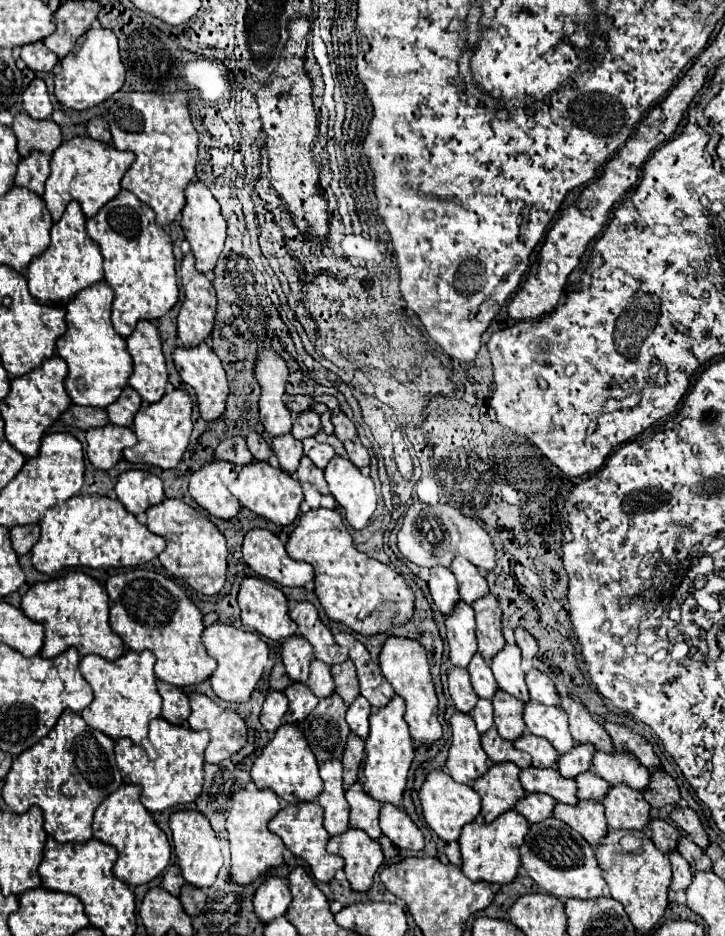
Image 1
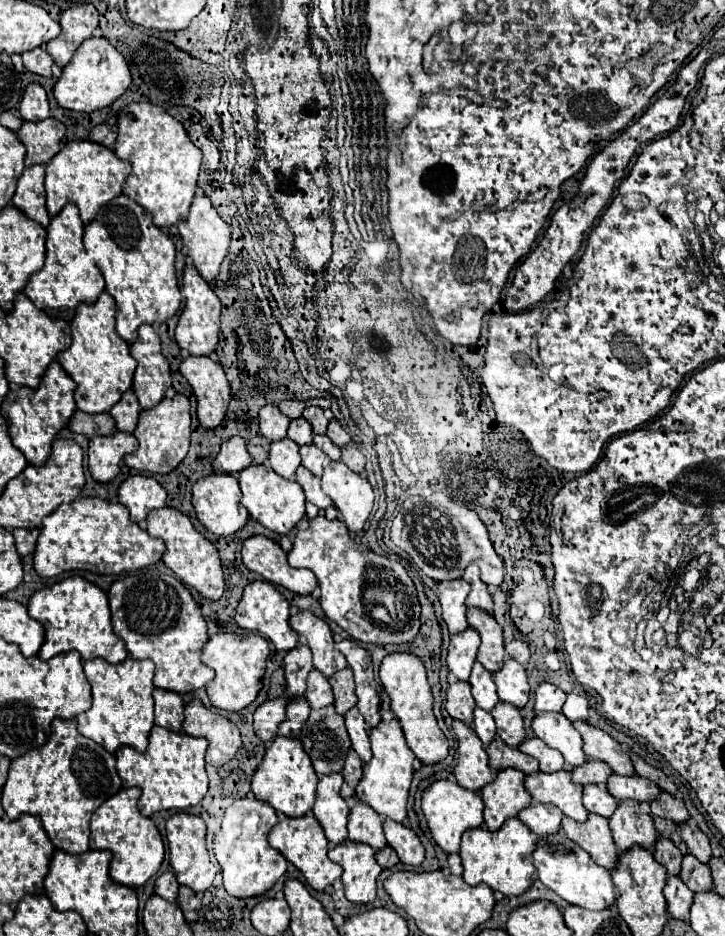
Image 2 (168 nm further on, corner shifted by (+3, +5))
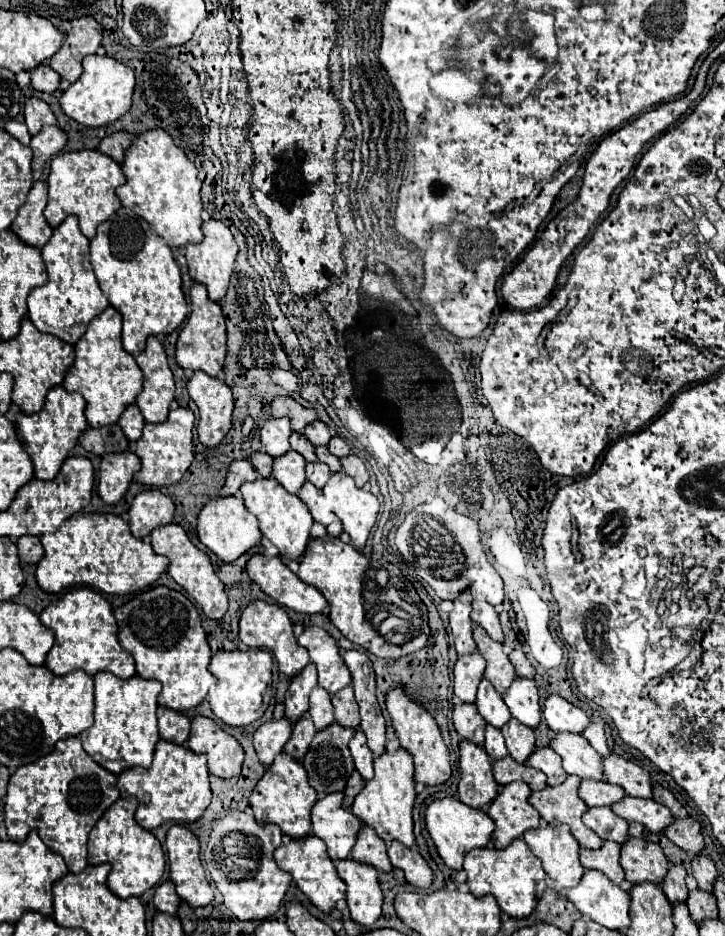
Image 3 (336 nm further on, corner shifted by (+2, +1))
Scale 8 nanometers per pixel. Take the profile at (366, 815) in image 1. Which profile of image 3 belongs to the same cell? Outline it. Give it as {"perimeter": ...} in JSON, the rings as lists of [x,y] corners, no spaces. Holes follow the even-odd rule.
{"perimeter":[[[362,826],[360,834],[358,834],[358,842],[354,844],[350,858],[356,862],[362,862],[362,864],[370,864],[382,872],[392,870],[392,864],[386,854],[386,844],[374,834],[374,830],[370,830],[370,826]]]}

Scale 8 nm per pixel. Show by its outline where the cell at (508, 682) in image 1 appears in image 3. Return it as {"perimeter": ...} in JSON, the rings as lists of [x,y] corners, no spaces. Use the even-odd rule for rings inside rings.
{"perimeter":[[[516,678],[502,698],[518,722],[536,730],[536,726],[542,720],[542,710],[540,710],[540,694],[534,680]]]}

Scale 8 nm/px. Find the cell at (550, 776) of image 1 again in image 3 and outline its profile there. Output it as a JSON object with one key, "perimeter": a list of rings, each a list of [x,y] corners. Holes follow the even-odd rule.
{"perimeter":[[[568,776],[562,786],[548,786],[546,790],[532,792],[530,804],[550,826],[566,824],[582,848],[598,850],[604,844],[602,838],[582,824],[582,814],[588,810],[588,806],[578,798],[580,782],[580,778]]]}

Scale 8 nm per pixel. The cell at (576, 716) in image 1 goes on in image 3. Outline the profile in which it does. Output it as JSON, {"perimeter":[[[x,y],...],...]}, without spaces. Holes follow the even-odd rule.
{"perimeter":[[[610,754],[608,758],[604,758],[604,780],[624,788],[628,796],[652,798],[650,774],[644,768],[624,760],[622,756]]]}

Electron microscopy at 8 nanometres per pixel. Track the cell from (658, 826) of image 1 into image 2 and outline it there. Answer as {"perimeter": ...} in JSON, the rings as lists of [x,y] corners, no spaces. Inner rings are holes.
{"perimeter":[[[659,834],[657,842],[655,842],[655,858],[659,864],[663,864],[667,868],[669,874],[679,874],[681,850],[665,834]]]}

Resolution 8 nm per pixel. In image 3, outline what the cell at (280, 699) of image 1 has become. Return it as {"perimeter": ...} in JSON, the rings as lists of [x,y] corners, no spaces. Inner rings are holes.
{"perimeter":[[[286,718],[270,720],[254,732],[254,750],[266,768],[284,750],[284,744],[288,742],[290,734],[292,734],[292,724]]]}

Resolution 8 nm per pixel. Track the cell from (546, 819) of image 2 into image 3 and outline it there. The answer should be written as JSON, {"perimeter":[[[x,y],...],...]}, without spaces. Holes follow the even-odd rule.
{"perimeter":[[[540,826],[538,830],[530,830],[524,842],[532,850],[536,858],[540,858],[542,868],[548,878],[554,882],[552,890],[560,896],[572,886],[576,886],[584,876],[584,866],[578,860],[578,842],[570,838],[570,830],[566,826]]]}

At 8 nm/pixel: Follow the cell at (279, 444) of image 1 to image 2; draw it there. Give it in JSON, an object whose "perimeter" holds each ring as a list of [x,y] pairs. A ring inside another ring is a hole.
{"perimeter":[[[283,438],[277,442],[271,442],[271,450],[269,450],[269,460],[267,464],[281,474],[283,478],[293,478],[297,466],[301,464],[301,456],[299,456],[299,444],[293,442],[291,438]]]}

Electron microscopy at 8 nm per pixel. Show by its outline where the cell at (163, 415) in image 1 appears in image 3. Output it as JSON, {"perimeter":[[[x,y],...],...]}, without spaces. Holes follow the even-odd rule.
{"perimeter":[[[188,408],[170,410],[168,422],[164,422],[164,424],[146,424],[144,434],[136,442],[136,450],[134,450],[134,454],[142,462],[142,470],[134,476],[134,480],[144,486],[150,486],[150,488],[176,484],[186,474],[188,466],[194,460],[192,428],[194,428],[194,414]]]}

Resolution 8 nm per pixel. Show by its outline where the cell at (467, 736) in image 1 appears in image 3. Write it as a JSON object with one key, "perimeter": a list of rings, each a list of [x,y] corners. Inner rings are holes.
{"perimeter":[[[460,742],[460,784],[458,800],[476,810],[482,810],[498,794],[498,784],[492,776],[492,764],[482,746]]]}

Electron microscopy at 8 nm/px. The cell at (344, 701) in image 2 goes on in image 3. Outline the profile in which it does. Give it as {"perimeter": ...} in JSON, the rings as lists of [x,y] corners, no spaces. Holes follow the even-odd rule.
{"perimeter":[[[346,686],[338,694],[334,694],[332,706],[334,706],[334,718],[340,726],[344,728],[360,726],[360,714],[358,714],[358,704],[356,704],[352,686]]]}

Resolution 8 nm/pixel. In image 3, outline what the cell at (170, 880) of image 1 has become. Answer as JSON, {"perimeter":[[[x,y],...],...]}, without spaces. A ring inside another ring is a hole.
{"perimeter":[[[168,880],[164,884],[160,884],[156,888],[156,894],[154,894],[154,906],[158,912],[164,912],[164,914],[176,914],[178,910],[178,904],[180,904],[180,898],[178,894],[174,892],[174,884]]]}

